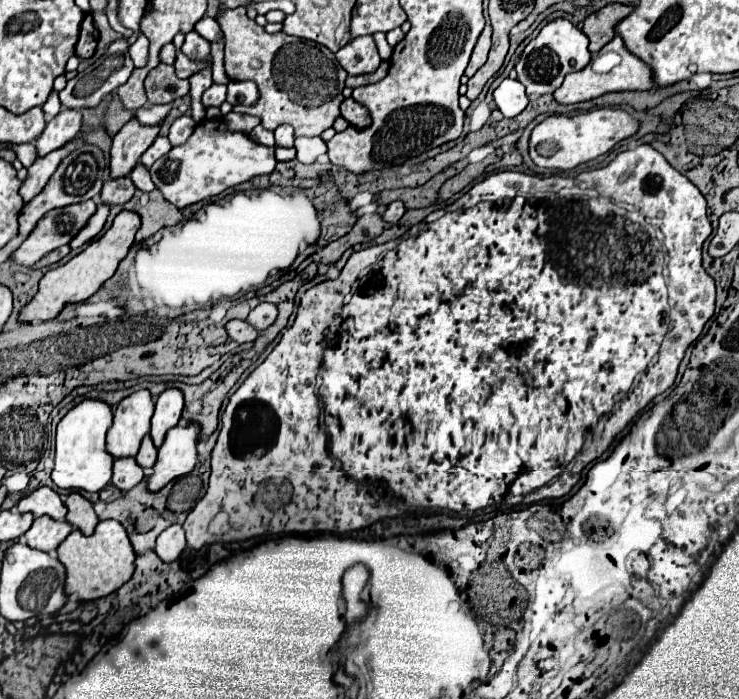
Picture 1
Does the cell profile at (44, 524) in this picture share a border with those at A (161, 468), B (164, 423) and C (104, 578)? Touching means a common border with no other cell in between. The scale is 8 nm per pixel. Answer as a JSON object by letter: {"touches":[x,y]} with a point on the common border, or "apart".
{"A":"apart","B":"apart","C":{"touches":[63,540]}}

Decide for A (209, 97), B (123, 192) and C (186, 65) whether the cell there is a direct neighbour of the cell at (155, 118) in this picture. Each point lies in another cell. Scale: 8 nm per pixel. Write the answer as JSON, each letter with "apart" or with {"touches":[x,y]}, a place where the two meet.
{"A":"apart","B":"apart","C":"apart"}

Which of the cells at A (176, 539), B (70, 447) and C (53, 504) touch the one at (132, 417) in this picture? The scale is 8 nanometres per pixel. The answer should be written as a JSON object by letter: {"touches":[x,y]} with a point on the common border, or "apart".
{"A":"apart","B":{"touches":[106,435]},"C":"apart"}

